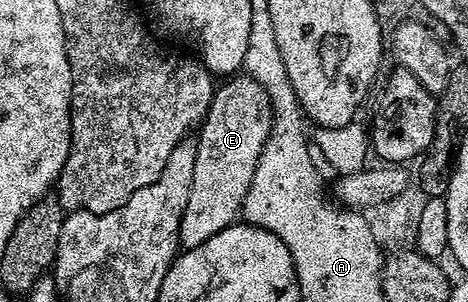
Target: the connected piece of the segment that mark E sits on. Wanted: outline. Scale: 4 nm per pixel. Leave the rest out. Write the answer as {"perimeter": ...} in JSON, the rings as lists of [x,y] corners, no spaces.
{"perimeter":[[[236,74],[225,79],[224,84],[215,89],[210,105],[206,110],[204,130],[196,148],[194,162],[194,178],[190,182],[190,194],[180,219],[179,243],[185,249],[202,243],[207,236],[221,232],[237,219],[244,207],[244,198],[249,190],[249,182],[256,169],[256,162],[271,123],[272,112],[268,106],[268,98],[258,82],[254,82],[246,74]]]}

